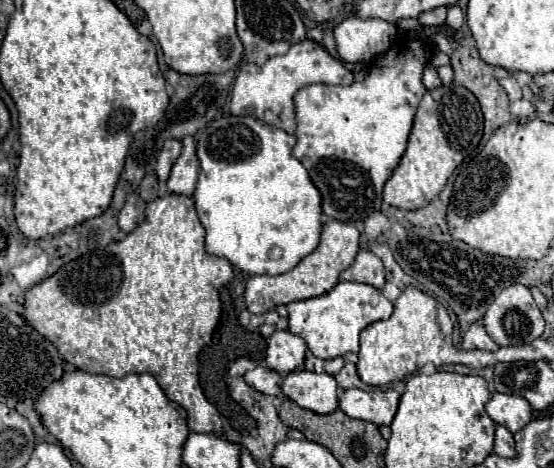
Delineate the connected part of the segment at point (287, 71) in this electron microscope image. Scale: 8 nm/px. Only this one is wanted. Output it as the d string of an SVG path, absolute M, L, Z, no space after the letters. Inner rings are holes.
M303 40L291 46L287 54L269 58L263 66L241 66L233 86L229 108L235 116L257 116L265 124L293 134L297 128L293 98L301 88L311 84L353 84L353 74L347 68L343 68L343 64L335 60L323 46L319 46L313 40Z

